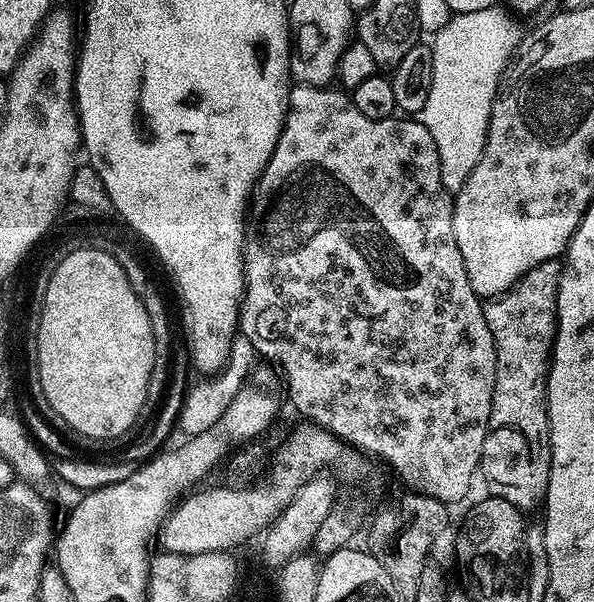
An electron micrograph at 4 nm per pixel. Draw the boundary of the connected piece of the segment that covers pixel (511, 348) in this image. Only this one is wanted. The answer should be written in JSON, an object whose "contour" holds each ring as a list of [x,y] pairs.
{"contour":[[[561,258],[544,261],[540,265],[528,269],[528,273],[524,273],[524,277],[517,279],[503,295],[489,300],[484,306],[484,317],[488,321],[488,329],[492,329],[494,348],[496,349],[496,385],[492,393],[490,428],[486,434],[484,449],[482,450],[480,475],[481,478],[484,477],[487,479],[486,487],[490,495],[495,495],[512,505],[516,505],[516,509],[523,513],[529,513],[533,507],[541,508],[546,498],[546,490],[548,489],[548,477],[550,476],[550,418],[546,412],[546,379],[550,376],[550,356],[554,354],[554,338],[558,332],[558,286],[560,285],[560,277],[563,270],[564,263]]]}

